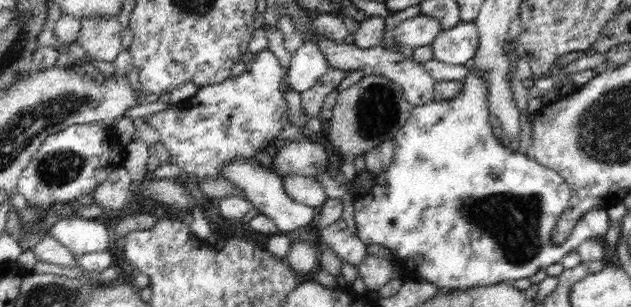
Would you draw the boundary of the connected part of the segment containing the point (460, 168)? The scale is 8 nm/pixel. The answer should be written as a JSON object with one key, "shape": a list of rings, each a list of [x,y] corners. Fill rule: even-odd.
{"shape":[[[471,68],[471,71],[461,80],[460,92],[451,99],[443,101],[430,101],[429,103],[413,107],[406,124],[396,132],[393,141],[395,142],[395,153],[392,162],[386,167],[384,172],[375,175],[375,185],[370,193],[361,194],[354,199],[355,222],[357,238],[366,245],[379,244],[390,249],[396,256],[401,265],[409,265],[415,268],[420,274],[418,279],[423,279],[442,289],[465,289],[476,286],[492,286],[502,282],[512,282],[521,279],[531,278],[540,270],[547,270],[548,266],[562,262],[567,253],[576,251],[576,248],[590,238],[599,237],[607,234],[610,226],[608,209],[595,206],[589,210],[571,230],[569,238],[562,245],[552,243],[552,230],[556,226],[557,220],[567,207],[571,197],[570,185],[564,177],[561,177],[555,170],[542,166],[536,160],[528,158],[527,155],[520,153],[510,147],[500,143],[494,135],[490,123],[488,123],[488,85],[484,81],[484,75],[480,69]]]}

